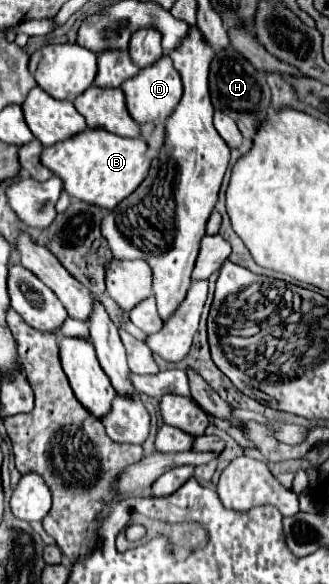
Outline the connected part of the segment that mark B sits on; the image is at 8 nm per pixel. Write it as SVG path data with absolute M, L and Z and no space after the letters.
M84 129L76 137L44 147L40 161L62 179L70 197L106 209L114 209L122 199L126 199L142 183L150 167L148 145L144 139L128 139L104 129Z

